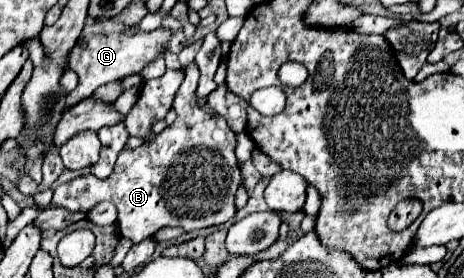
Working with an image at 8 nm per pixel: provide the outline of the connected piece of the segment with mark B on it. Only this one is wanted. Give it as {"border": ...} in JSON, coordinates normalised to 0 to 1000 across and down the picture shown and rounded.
{"border":[[[427,234],[397,241],[397,291],[379,335],[375,392],[384,428],[310,522],[263,543],[233,644],[181,629],[129,665],[116,687],[116,745],[147,759],[198,759],[220,723],[241,723],[254,752],[263,853],[302,874],[349,817],[392,817],[401,831],[478,809],[504,781],[504,701],[517,658],[509,586],[509,478],[470,414],[453,414],[422,378]]]}

